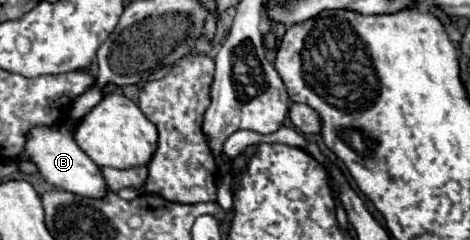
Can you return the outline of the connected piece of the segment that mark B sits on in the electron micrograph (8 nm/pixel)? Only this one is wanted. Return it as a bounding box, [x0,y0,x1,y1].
[20,126,108,198]

